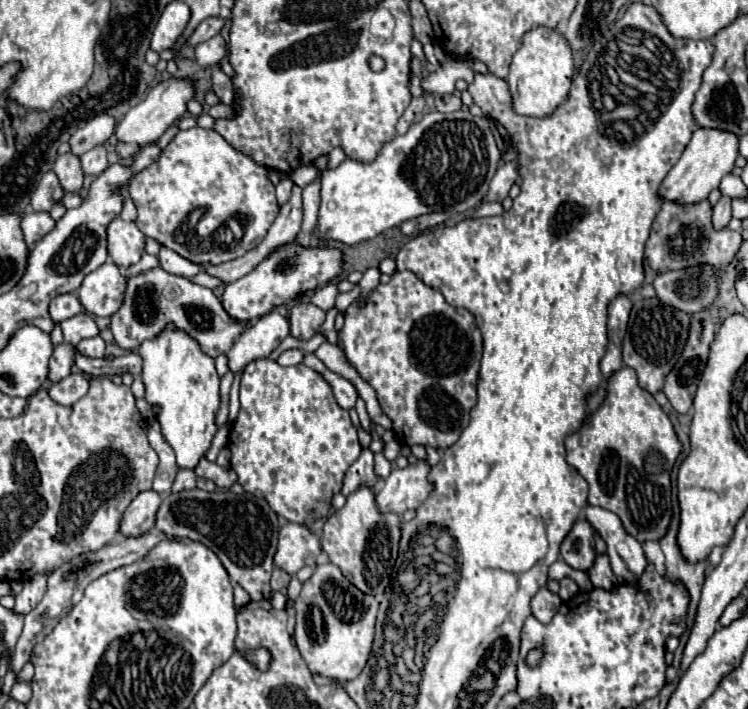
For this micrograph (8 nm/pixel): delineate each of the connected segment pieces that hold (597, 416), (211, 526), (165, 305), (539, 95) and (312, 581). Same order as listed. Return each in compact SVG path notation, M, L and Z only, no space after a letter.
M621 368L607 382L607 398L573 436L565 438L567 464L589 484L589 504L615 512L637 542L659 542L673 518L671 470L681 454L681 442L671 420L655 398L639 388L633 368Z
M199 488L175 492L163 498L155 528L167 536L187 538L213 550L227 574L241 584L253 600L265 600L271 596L269 578L273 572L279 520L265 498L257 498L249 492L237 496L233 492L205 492Z
M151 268L137 276L127 278L127 290L119 312L111 316L111 332L115 342L123 350L137 350L143 340L157 338L167 324L175 324L175 328L189 334L193 340L199 342L201 350L215 358L219 354L227 354L233 346L235 338L245 330L243 324L237 324L227 316L219 298L213 290L199 286L183 276L175 276L165 272L163 268Z
M535 28L525 34L523 46L515 52L507 84L513 98L513 110L519 116L545 118L555 112L555 108L567 98L571 88L571 78L575 72L573 52L565 38L549 28Z
M321 564L315 574L303 584L299 598L295 600L297 624L295 642L313 674L337 680L353 680L361 674L367 664L373 636L375 636L375 616L377 600L365 596L345 576L335 564Z

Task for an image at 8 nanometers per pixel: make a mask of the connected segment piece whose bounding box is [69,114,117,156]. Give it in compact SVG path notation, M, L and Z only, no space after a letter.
M97 114L95 118L91 118L83 128L79 128L69 144L71 144L71 152L81 156L81 152L87 152L89 148L95 148L99 144L105 144L111 134L115 132L117 120L111 114Z

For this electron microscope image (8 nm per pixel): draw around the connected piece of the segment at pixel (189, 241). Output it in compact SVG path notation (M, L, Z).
M199 126L179 132L159 160L135 174L129 194L139 214L137 228L199 266L217 266L255 248L279 212L267 168L241 156L215 130Z

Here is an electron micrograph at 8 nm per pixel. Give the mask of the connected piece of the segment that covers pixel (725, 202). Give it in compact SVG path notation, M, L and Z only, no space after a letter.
M721 196L721 200L713 206L713 228L723 230L731 220L731 198Z

